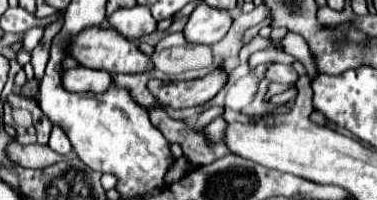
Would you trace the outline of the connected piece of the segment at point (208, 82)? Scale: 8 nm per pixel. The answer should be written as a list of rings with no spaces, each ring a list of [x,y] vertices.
[[[214,69],[206,77],[192,81],[150,79],[148,87],[150,93],[160,99],[162,105],[182,109],[182,107],[196,107],[208,103],[226,85],[226,81],[228,81],[228,71]]]

